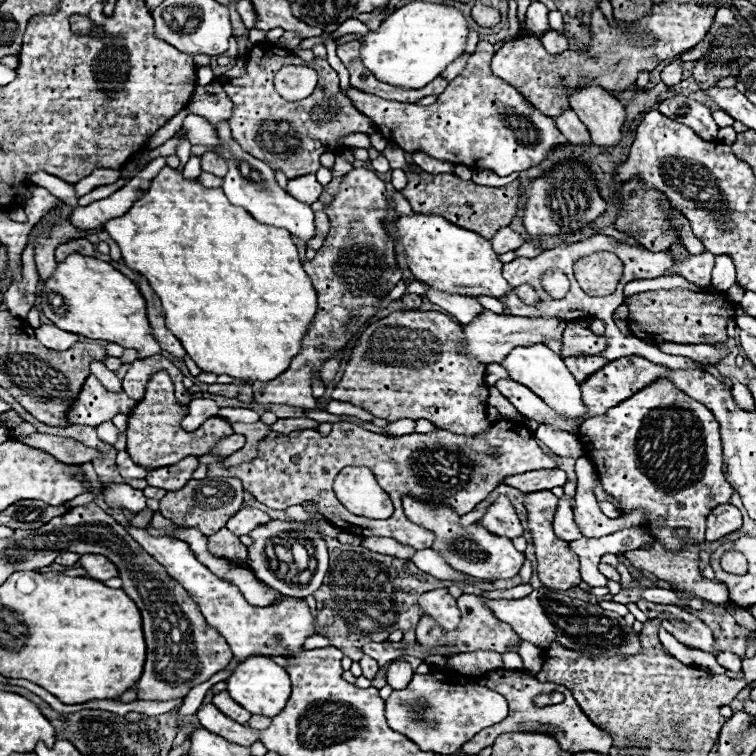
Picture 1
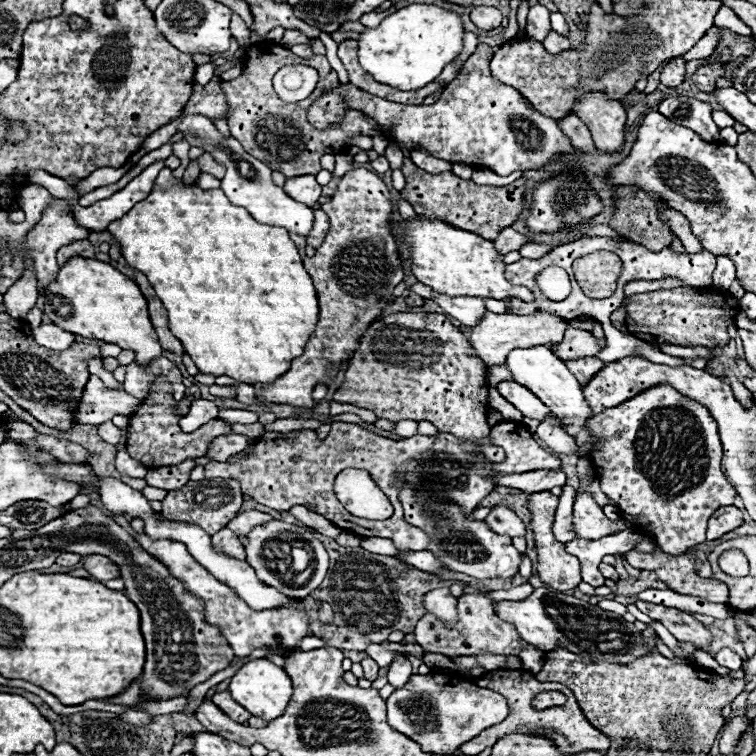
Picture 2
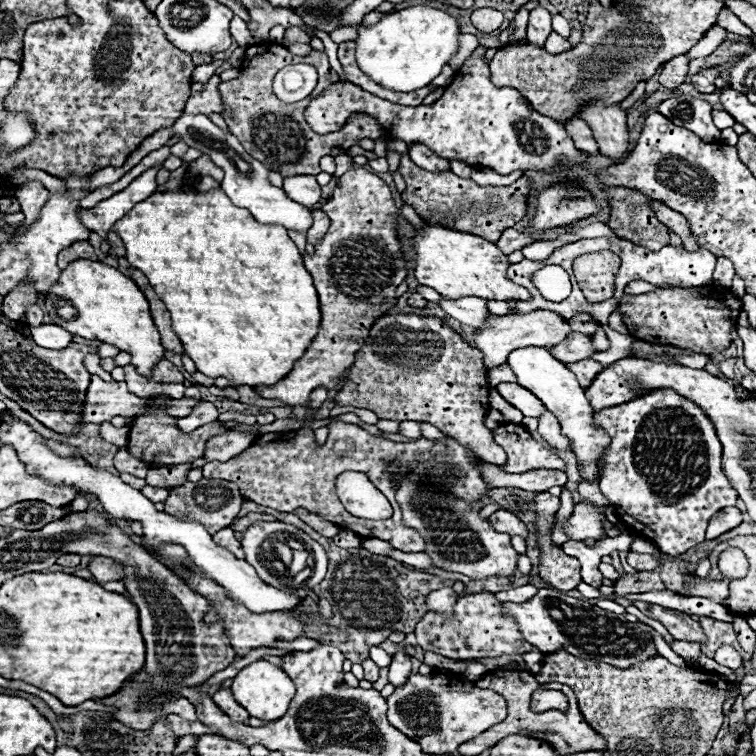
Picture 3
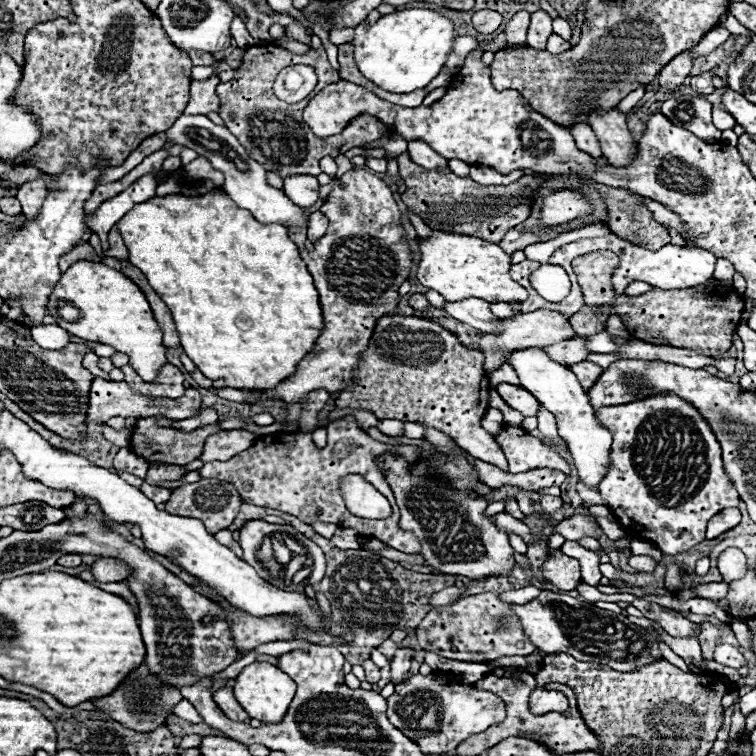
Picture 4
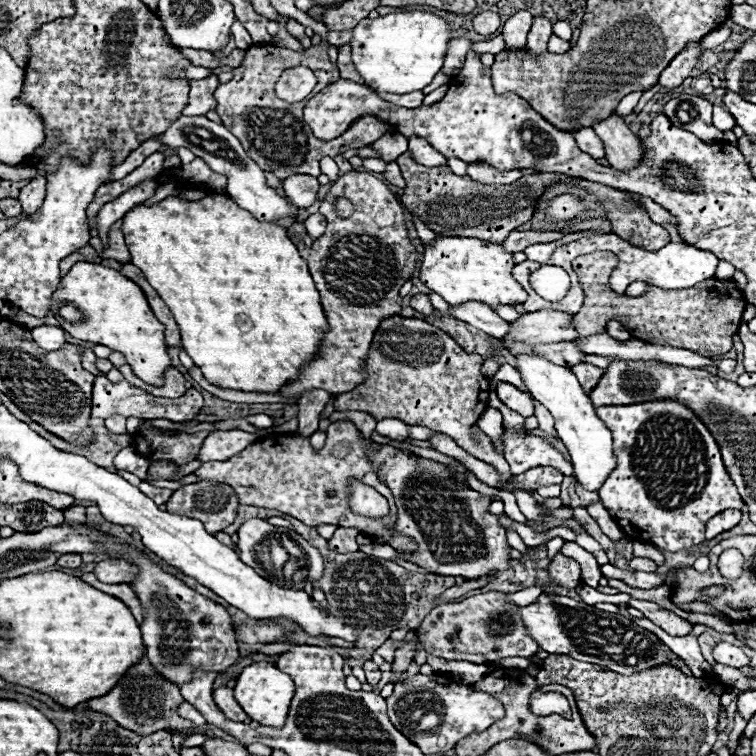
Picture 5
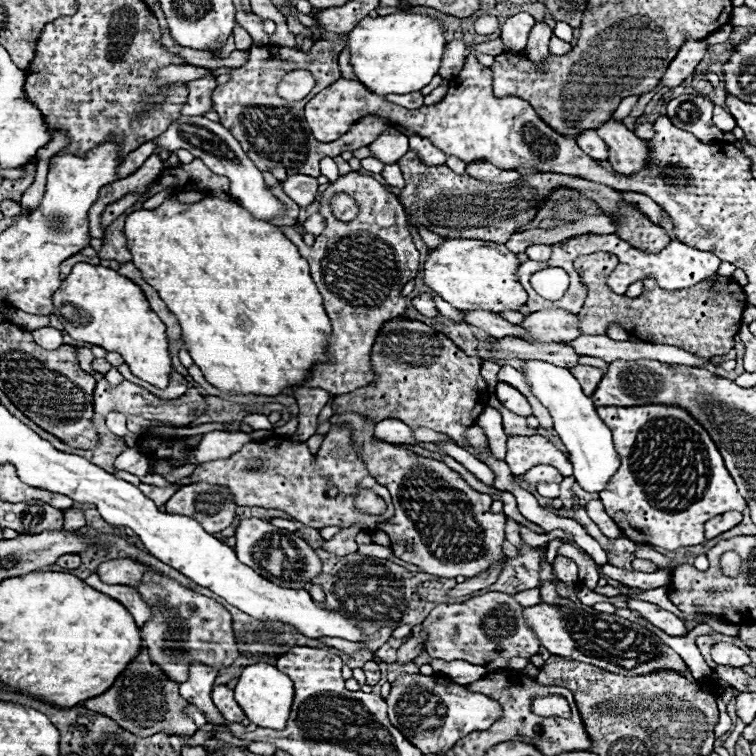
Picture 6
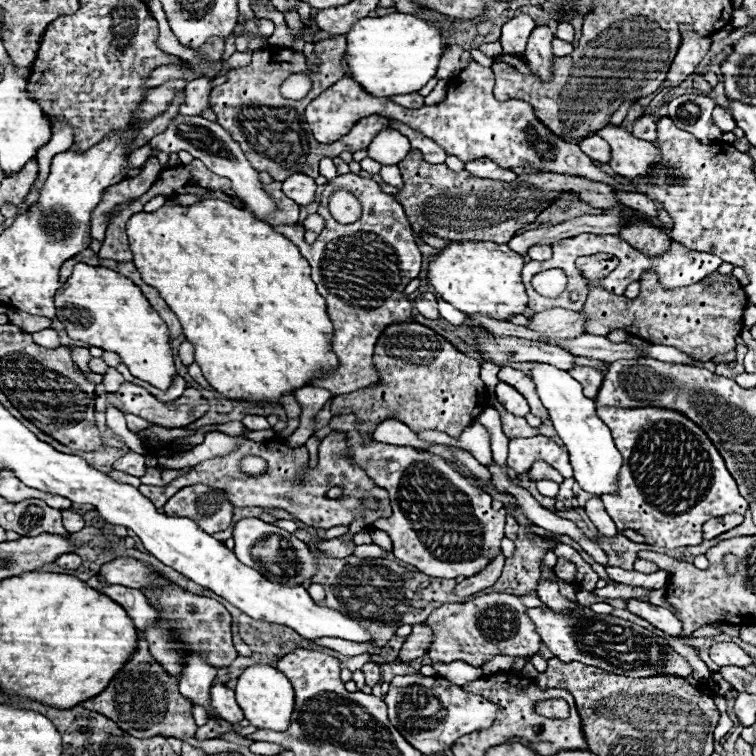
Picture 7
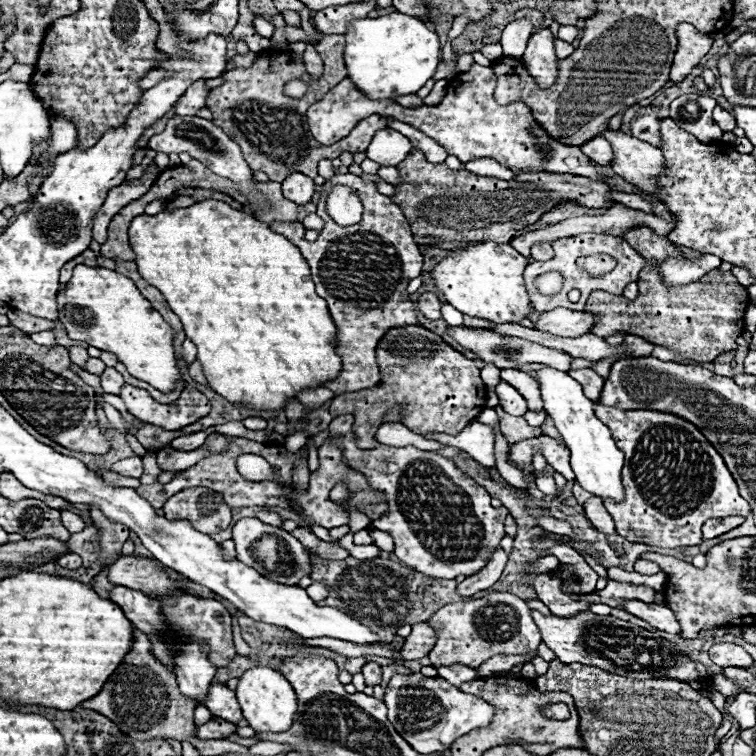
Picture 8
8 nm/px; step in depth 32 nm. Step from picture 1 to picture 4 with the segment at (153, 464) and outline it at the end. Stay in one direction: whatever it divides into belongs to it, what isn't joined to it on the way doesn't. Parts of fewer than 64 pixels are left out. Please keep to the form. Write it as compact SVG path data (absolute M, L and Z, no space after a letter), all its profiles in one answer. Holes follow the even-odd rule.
M140 418L136 430L132 432L130 448L148 462L186 466L188 462L200 458L206 438L220 430L216 424L210 424L196 430L196 434L186 434L174 428L160 428L156 426L158 420L160 418Z

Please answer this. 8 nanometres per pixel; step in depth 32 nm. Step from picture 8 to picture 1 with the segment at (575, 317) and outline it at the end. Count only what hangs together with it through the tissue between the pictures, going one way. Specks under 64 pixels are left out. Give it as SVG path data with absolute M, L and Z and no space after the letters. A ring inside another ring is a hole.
M490 310L482 312L474 322L462 326L462 332L466 336L466 348L470 350L470 356L484 362L484 364L500 364L512 346L526 346L532 342L546 342L548 338L560 340L564 332L566 322L560 322L560 318L518 318L512 314L494 314Z

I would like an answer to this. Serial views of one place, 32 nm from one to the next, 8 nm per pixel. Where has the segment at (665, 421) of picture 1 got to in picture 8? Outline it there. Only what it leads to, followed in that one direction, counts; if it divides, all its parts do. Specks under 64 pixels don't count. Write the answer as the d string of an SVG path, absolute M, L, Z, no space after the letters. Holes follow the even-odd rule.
M600 404L594 406L594 412L598 418L604 418L614 442L626 452L626 504L606 504L616 522L616 532L626 540L658 548L696 546L702 542L702 524L706 520L726 516L746 518L752 512L750 504L738 494L738 486L720 454L684 418L654 410L616 410Z

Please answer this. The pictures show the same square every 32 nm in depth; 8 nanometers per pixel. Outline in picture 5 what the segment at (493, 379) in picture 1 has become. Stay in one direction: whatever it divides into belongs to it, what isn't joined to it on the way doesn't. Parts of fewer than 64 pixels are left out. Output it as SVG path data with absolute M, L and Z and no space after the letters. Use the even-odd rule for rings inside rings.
M510 364L500 366L500 370L498 370L496 376L494 376L494 382L508 382L508 384L512 384L512 386L516 386L518 390L522 390L522 392L528 394L528 388L524 386L524 382L522 382L522 378L520 378L520 372L518 372L514 366L510 366Z

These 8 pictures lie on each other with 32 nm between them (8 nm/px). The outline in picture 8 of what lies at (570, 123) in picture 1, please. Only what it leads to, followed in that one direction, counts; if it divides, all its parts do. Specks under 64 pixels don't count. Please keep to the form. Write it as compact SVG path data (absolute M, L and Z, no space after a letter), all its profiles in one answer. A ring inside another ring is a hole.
M596 136L596 138L588 140L586 144L582 144L580 148L582 148L584 154L588 154L588 158L598 162L600 166L610 166L612 164L614 154L612 154L612 146L610 146L610 142L606 138Z

